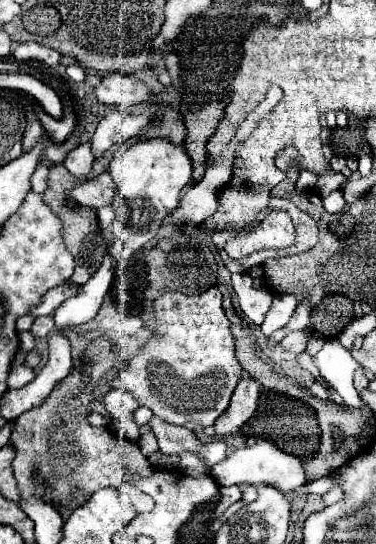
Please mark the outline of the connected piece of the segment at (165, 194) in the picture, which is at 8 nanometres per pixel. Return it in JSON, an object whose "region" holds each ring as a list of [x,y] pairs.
{"region":[[[168,139],[140,141],[124,151],[118,151],[110,163],[108,173],[116,183],[116,193],[120,199],[114,201],[114,225],[116,245],[112,249],[114,265],[128,261],[138,249],[144,247],[156,233],[166,215],[170,215],[180,201],[180,191],[192,177],[192,161],[182,145],[174,145]]]}

